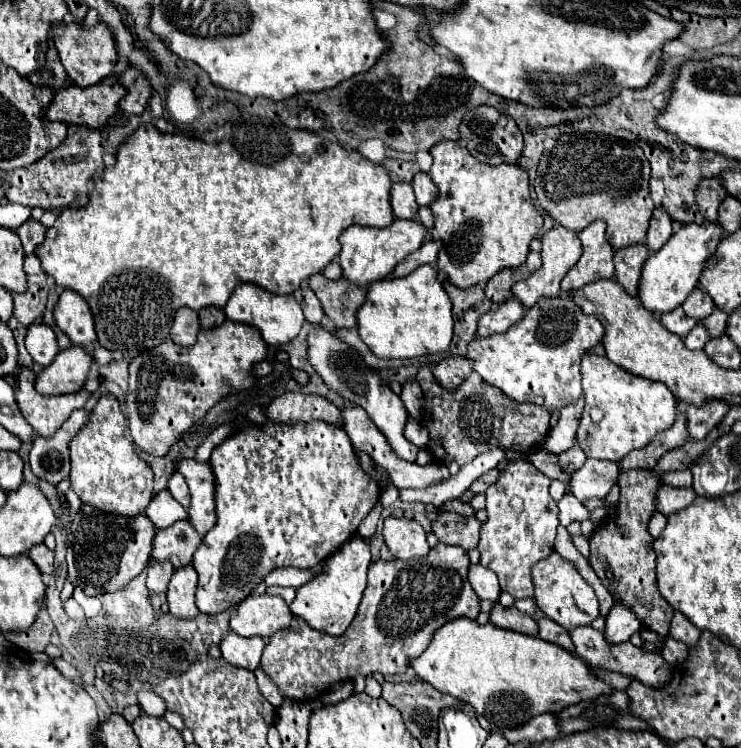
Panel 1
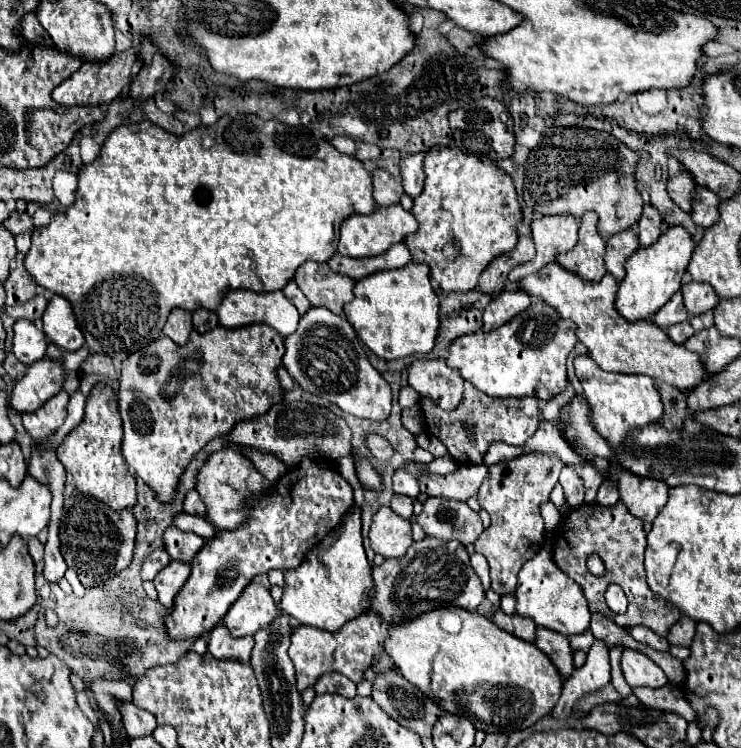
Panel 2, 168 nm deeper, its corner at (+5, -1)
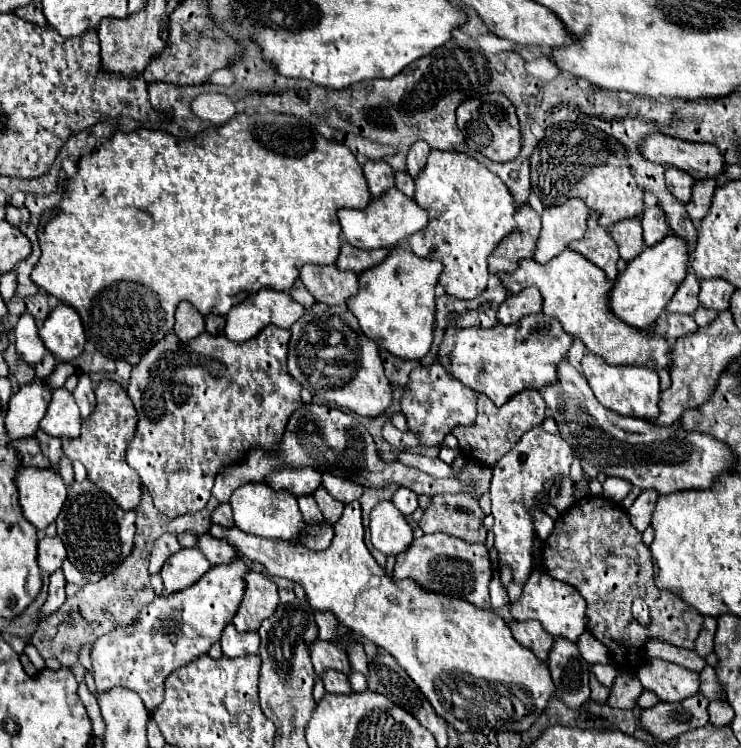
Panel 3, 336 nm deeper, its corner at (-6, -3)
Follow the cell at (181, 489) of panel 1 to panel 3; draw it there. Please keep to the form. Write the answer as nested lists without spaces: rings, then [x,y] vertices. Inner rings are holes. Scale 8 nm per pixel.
[[[220,504],[220,508],[214,510],[212,520],[214,520],[214,524],[220,524],[220,526],[232,526],[234,524],[234,520],[232,520],[232,508],[228,504]]]

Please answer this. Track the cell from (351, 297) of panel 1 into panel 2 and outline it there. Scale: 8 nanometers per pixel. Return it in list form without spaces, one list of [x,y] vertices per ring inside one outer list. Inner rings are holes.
[[[305,262],[295,272],[295,282],[309,298],[311,306],[323,306],[343,316],[343,306],[353,300],[355,282],[349,276],[335,274],[327,264]]]

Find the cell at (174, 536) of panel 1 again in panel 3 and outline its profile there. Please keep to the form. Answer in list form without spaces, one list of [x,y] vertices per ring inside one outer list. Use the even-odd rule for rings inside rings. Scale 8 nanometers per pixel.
[[[200,534],[198,548],[204,552],[208,562],[212,562],[212,566],[230,564],[234,560],[234,556],[240,556],[240,552],[236,548],[232,548],[232,544],[224,542],[220,538],[214,538],[210,534]]]

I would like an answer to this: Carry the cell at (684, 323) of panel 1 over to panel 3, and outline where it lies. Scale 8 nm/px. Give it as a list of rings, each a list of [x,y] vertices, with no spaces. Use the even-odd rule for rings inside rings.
[[[686,274],[684,282],[680,282],[676,294],[672,296],[670,304],[666,306],[668,312],[680,312],[680,314],[694,314],[694,310],[700,306],[698,302],[698,276],[696,274]]]

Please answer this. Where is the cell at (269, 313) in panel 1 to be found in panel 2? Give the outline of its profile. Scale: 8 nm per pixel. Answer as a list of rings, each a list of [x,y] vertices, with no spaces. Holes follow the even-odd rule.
[[[231,290],[219,310],[217,310],[219,322],[225,328],[239,328],[239,326],[249,326],[249,324],[267,324],[271,328],[275,328],[283,338],[293,334],[293,330],[297,330],[299,324],[299,312],[297,308],[285,298],[285,294],[281,290],[275,292],[251,292],[251,290]]]

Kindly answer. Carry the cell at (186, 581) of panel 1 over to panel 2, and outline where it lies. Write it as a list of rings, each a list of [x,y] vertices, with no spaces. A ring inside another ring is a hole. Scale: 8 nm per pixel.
[[[171,562],[167,564],[153,580],[157,592],[159,592],[159,602],[165,606],[165,608],[173,608],[173,602],[175,602],[175,596],[177,592],[183,588],[183,584],[187,582],[191,574],[191,566],[189,564],[181,564],[181,562]]]

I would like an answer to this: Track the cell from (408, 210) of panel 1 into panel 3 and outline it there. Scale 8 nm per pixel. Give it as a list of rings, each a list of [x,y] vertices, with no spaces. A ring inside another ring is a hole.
[[[368,160],[362,166],[362,172],[368,182],[368,190],[374,198],[378,198],[386,188],[394,186],[394,172],[384,160]]]

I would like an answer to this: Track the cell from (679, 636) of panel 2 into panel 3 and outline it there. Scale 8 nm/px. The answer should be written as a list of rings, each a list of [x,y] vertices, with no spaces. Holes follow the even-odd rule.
[[[706,616],[702,632],[696,638],[696,654],[706,656],[714,650],[714,634],[716,634],[716,618]]]

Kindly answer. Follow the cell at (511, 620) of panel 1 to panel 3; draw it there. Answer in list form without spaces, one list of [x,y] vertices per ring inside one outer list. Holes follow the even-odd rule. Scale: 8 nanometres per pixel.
[[[536,620],[512,622],[510,630],[512,630],[512,636],[522,646],[532,650],[538,660],[542,660],[542,662],[548,660],[548,652],[550,652],[552,644],[554,644],[554,638],[540,626],[540,622],[536,622]]]

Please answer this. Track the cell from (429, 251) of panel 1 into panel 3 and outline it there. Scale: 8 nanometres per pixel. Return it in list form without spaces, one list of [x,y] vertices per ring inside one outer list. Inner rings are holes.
[[[342,242],[340,248],[340,256],[336,260],[336,266],[340,270],[352,270],[356,274],[360,274],[362,270],[368,270],[372,266],[376,266],[378,262],[382,262],[388,256],[388,250],[358,250],[354,246],[350,246],[348,242]]]

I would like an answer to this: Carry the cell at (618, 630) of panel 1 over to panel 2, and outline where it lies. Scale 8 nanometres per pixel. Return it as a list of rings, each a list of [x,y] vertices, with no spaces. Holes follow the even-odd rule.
[[[595,638],[587,654],[585,668],[575,668],[573,674],[565,680],[565,692],[561,694],[559,702],[553,706],[551,716],[555,720],[567,720],[579,698],[603,688],[609,680],[611,680],[609,646],[603,640]]]

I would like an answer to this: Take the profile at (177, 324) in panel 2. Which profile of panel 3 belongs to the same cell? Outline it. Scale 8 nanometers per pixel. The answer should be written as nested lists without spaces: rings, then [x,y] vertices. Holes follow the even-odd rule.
[[[180,302],[176,308],[176,324],[174,324],[174,334],[180,340],[192,340],[198,334],[204,332],[204,316],[190,304],[190,302]]]

